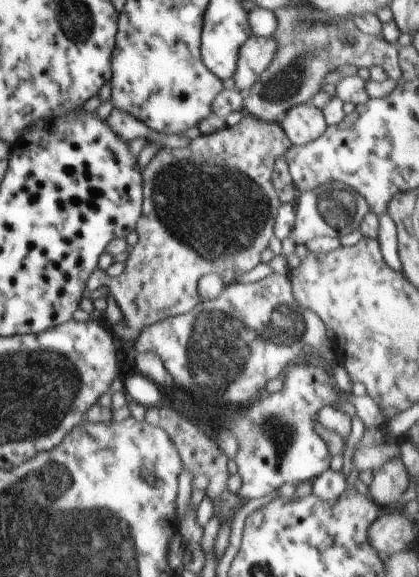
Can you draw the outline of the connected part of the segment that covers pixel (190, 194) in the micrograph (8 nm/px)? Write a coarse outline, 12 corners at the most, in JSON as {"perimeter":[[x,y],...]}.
{"perimeter":[[244,113],[142,171],[117,340],[261,262],[293,142]]}

